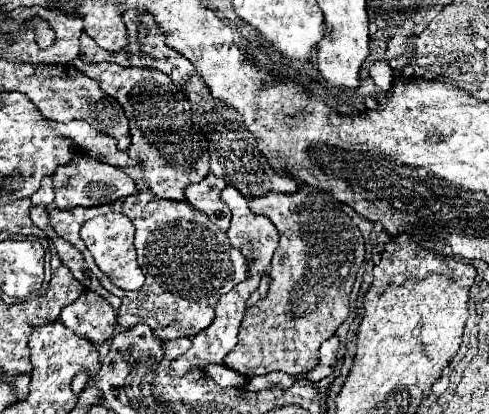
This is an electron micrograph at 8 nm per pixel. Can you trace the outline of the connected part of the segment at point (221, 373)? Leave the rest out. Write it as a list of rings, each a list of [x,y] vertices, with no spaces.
[[[209,364],[205,368],[205,372],[223,388],[229,388],[229,386],[243,386],[245,384],[245,378],[239,376],[235,370],[229,370],[225,364]]]

